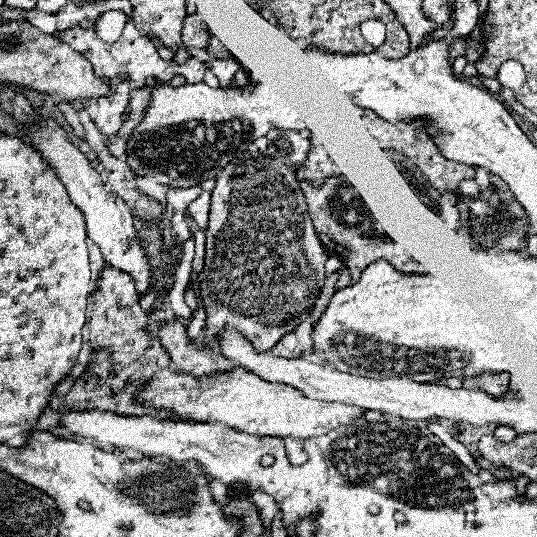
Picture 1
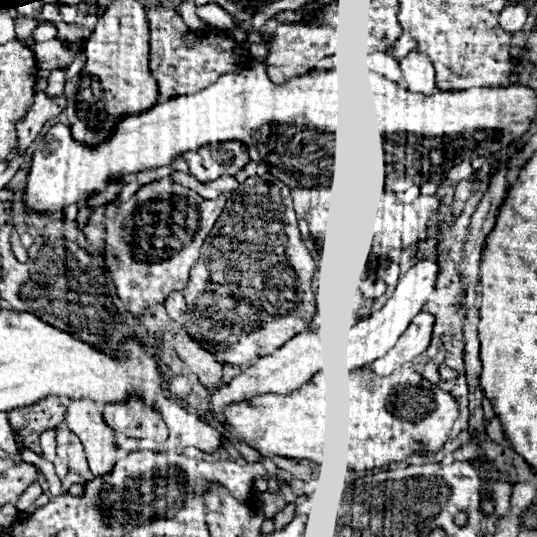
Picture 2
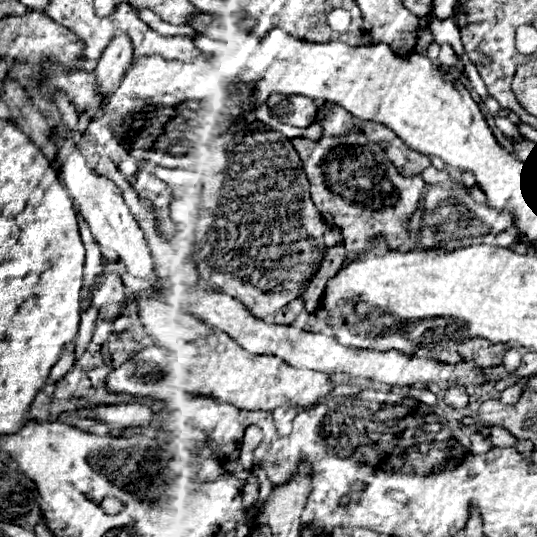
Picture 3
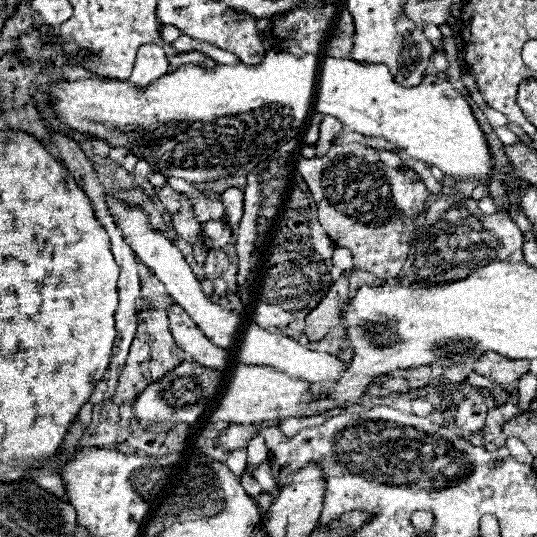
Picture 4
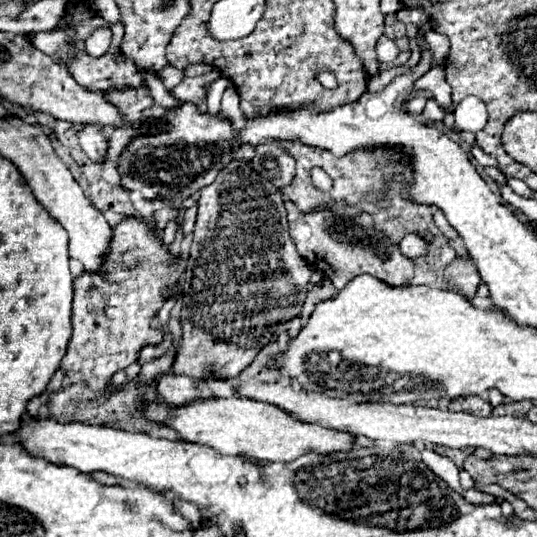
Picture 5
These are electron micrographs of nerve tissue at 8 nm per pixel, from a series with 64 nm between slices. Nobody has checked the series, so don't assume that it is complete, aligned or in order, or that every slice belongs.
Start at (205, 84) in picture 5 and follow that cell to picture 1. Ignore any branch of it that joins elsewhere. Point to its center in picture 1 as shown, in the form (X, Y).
(136, 54)

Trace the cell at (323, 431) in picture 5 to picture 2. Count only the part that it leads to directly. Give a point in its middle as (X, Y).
(363, 423)

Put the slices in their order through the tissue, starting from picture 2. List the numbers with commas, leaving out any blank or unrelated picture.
2, 4, 3, 1, 5

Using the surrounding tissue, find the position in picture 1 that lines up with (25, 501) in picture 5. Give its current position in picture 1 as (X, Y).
(50, 482)

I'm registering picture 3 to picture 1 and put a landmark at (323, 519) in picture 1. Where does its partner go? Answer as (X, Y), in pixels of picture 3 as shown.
(304, 494)

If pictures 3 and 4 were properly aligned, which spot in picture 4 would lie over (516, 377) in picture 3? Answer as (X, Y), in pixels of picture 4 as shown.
(531, 395)

